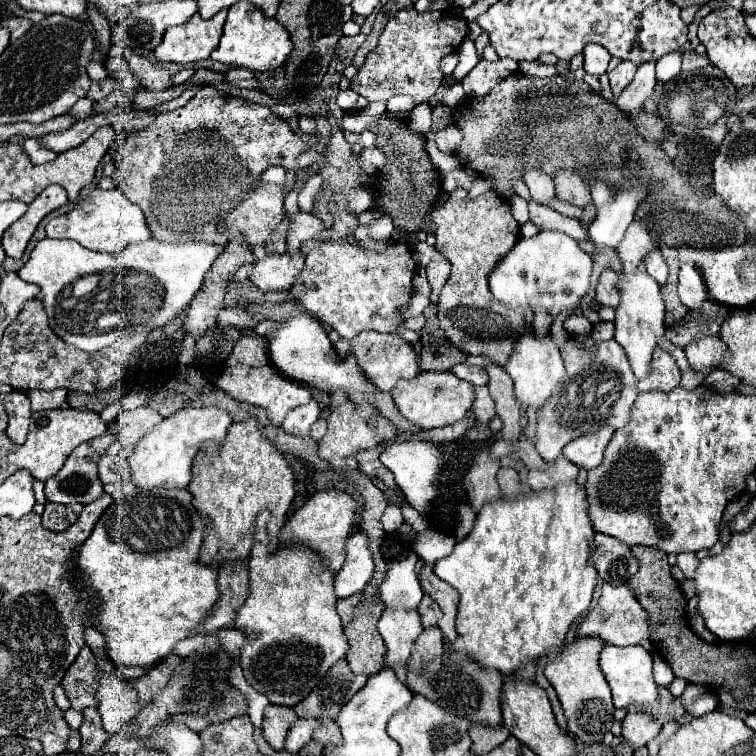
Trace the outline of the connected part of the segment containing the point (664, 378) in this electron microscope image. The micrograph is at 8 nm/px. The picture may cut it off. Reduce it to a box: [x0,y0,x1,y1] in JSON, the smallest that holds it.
[648,347,680,391]

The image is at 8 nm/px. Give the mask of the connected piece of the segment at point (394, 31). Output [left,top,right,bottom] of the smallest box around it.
[352,9,468,103]

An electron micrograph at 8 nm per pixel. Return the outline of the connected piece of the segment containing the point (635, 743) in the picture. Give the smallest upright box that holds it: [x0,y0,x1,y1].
[622,713,662,749]

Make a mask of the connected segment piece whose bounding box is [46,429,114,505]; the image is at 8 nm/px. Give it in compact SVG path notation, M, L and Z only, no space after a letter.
M108 429L108 433L104 437L98 437L84 445L78 445L66 459L64 467L46 481L46 499L52 503L62 503L62 505L68 505L68 503L86 505L86 503L94 501L96 497L100 497L104 493L104 489L102 489L102 481L98 479L96 467L98 467L98 459L106 453L106 449L110 447L112 441L114 441L114 433Z

